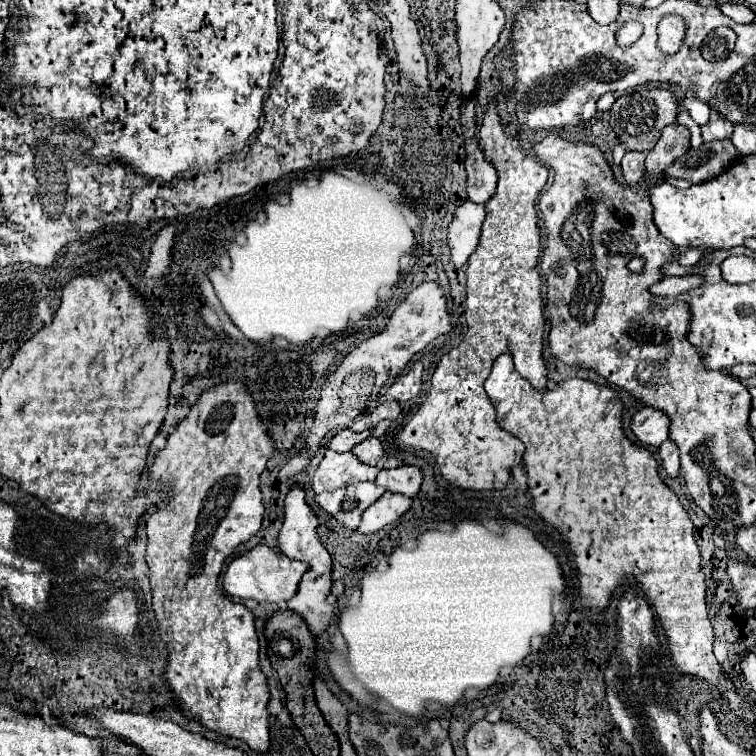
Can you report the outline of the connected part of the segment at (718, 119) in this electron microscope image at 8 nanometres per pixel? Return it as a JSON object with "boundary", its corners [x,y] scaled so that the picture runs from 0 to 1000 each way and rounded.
{"boundary":[[[940,142],[940,155],[938,155],[938,160],[927,168],[927,176],[930,176],[930,187],[933,187],[933,189],[948,187],[948,184],[964,184],[967,176],[970,176],[970,163],[962,160],[962,157],[948,147],[948,142]]]}

